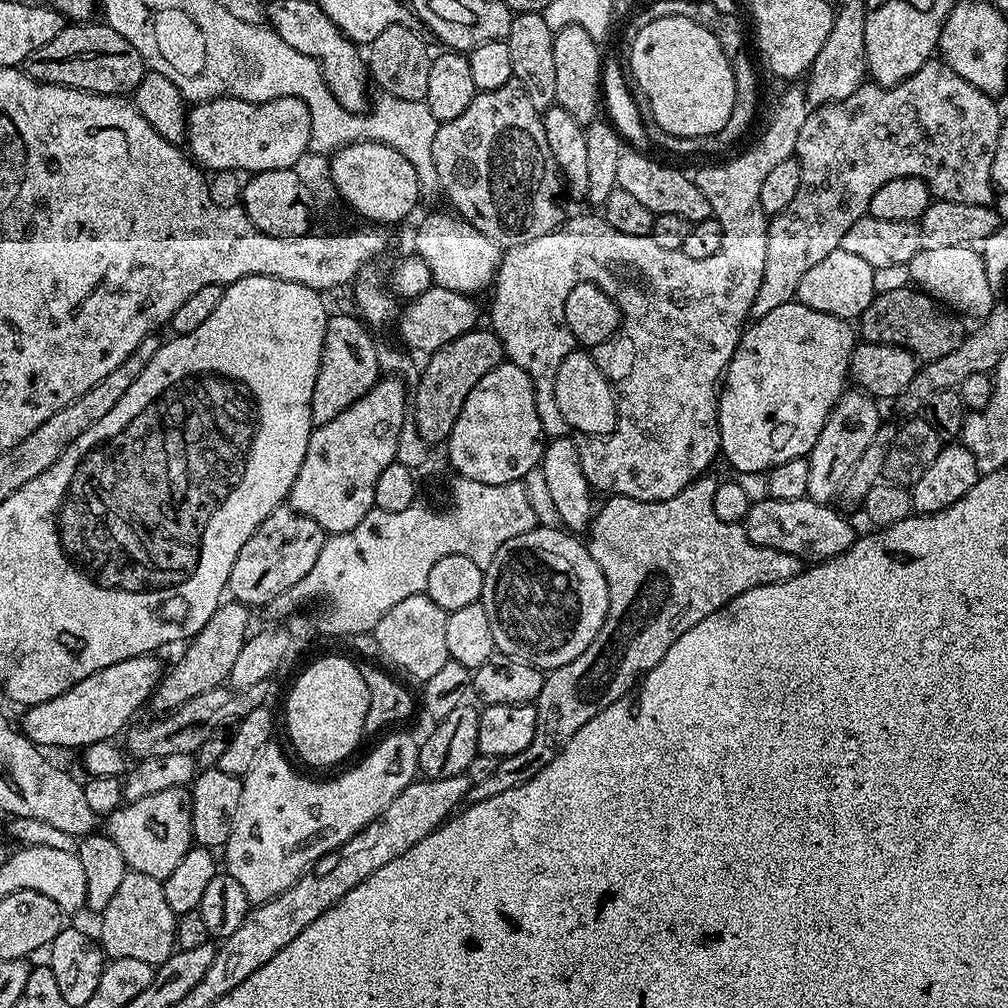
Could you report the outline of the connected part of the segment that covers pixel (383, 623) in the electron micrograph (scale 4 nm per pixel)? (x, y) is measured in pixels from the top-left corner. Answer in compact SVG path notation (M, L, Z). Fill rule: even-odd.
M426 594L405 598L402 602L397 602L391 610L386 610L386 614L382 614L378 626L374 629L376 648L393 664L393 669L401 668L417 682L426 681L440 667L446 666L449 659L446 650L447 621L448 613Z

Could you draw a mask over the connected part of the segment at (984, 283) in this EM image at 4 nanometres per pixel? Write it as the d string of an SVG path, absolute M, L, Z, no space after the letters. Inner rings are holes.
M972 246L926 250L922 248L907 265L911 281L932 299L944 303L949 309L981 320L996 305L996 294L990 290L983 255Z

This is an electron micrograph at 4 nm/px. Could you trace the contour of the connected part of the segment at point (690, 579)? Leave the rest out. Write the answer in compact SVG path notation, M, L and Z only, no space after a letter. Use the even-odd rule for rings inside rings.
M705 474L699 476L694 482L690 482L690 486L686 486L686 490L674 494L674 498L642 502L641 500L626 498L625 496L609 495L605 499L608 501L601 508L599 505L598 511L593 515L592 523L587 529L586 543L588 545L588 552L594 558L594 562L598 562L608 587L608 613L602 622L602 630L598 630L594 642L590 642L590 646L586 646L586 650L582 650L582 654L578 654L578 658L574 658L574 662L551 669L545 675L542 690L534 701L536 705L534 742L530 742L530 746L526 746L526 750L522 750L522 754L503 757L500 760L498 770L493 770L484 781L472 784L468 789L468 804L486 802L486 798L494 798L494 794L502 794L505 790L510 790L514 786L522 786L530 778L534 778L534 774L541 772L561 752L566 746L566 742L570 742L570 738L574 738L574 734L578 734L578 730L582 726L586 726L586 722L590 722L590 718L594 718L594 714L606 710L606 706L610 706L614 702L621 700L623 696L629 695L637 687L638 681L643 677L644 673L649 672L654 666L658 666L658 662L662 662L666 650L670 650L670 646L674 646L674 642L678 642L678 638L682 638L682 634L686 634L686 630L690 630L690 626L698 626L698 622L702 622L702 618L706 618L710 614L714 614L714 610L726 606L734 598L738 598L738 594L746 594L746 590L754 590L754 586L781 584L800 573L802 561L799 556L786 554L778 550L770 550L766 546L752 544L747 532L744 531L741 525L722 522L722 518L718 518L718 514L714 514L714 490L717 483L717 477L714 478L712 474Z

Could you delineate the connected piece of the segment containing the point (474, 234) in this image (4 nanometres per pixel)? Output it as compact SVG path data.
M436 212L433 216L426 217L416 228L414 252L415 255L426 258L426 266L430 266L435 287L477 294L487 284L489 287L495 281L496 271L500 269L502 249L467 220L452 216Z

